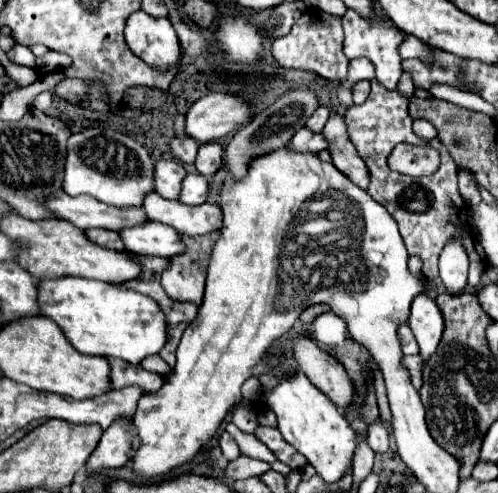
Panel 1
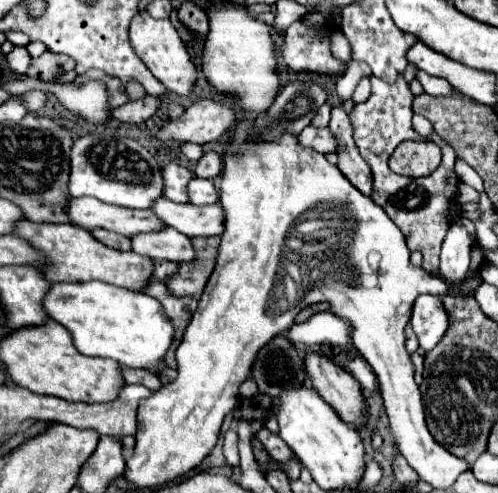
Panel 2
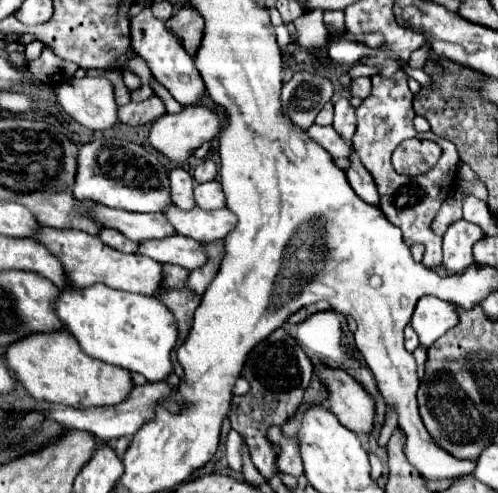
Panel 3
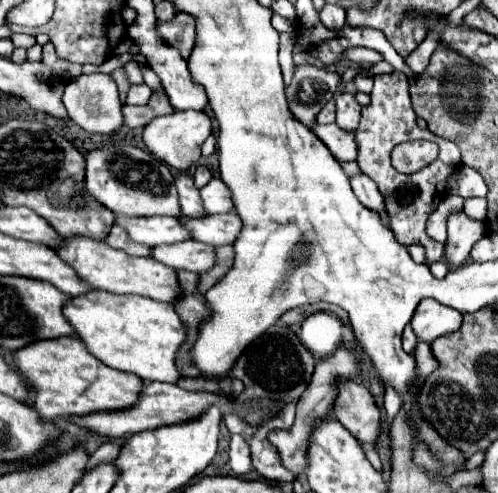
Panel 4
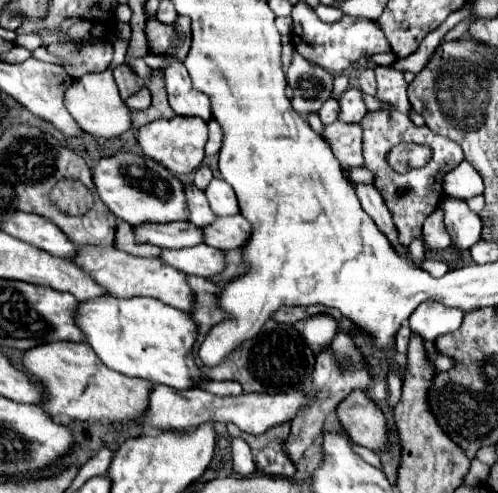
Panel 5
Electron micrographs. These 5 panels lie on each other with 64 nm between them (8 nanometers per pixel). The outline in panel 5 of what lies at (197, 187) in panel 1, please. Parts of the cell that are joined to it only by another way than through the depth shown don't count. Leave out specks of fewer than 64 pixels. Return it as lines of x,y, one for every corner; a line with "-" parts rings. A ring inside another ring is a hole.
214,178
206,190
206,198
210,202
210,208
218,214
218,216
232,216
240,212
236,194
232,190
230,184
226,184
224,180

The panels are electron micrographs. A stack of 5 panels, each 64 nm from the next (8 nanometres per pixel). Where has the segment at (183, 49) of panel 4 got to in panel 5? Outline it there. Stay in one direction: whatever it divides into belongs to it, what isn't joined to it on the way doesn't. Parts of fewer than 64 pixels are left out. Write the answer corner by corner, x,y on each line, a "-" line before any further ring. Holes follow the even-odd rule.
178,16
178,20
170,26
160,24
156,18
150,18
146,22
146,38
156,54
166,54
166,56
176,56
176,50
182,40
186,40
186,46
190,46
190,20
186,16

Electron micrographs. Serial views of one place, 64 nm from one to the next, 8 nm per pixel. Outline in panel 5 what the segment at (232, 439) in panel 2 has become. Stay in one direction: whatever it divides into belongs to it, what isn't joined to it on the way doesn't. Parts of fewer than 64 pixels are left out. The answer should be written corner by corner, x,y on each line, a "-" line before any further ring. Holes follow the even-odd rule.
240,438
232,440
232,460
234,460
234,472
238,476
250,476
250,474
256,472
256,464
252,460
250,448

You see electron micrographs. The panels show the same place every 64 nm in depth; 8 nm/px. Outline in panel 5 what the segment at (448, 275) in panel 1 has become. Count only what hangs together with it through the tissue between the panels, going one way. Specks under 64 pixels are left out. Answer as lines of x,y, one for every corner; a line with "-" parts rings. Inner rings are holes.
444,196
440,200
440,208
444,210
444,224
452,238
454,252
460,256
480,240
482,220
468,208
466,200
462,198

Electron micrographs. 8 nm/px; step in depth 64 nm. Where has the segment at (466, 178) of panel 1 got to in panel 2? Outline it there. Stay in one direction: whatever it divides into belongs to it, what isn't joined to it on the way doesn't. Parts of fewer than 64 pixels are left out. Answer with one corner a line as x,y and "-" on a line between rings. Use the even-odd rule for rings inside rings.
459,182
456,200
461,205
469,203
469,202
478,203
480,200
480,195
471,186
463,182

